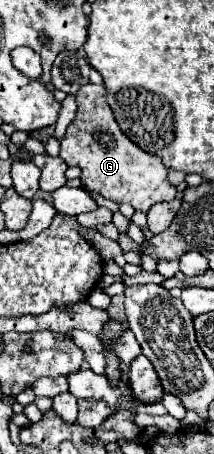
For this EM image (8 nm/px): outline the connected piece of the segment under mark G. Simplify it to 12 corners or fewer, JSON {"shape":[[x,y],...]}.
{"shape":[[105,86],[77,94],[59,156],[85,190],[147,212],[167,166],[119,128]]}

